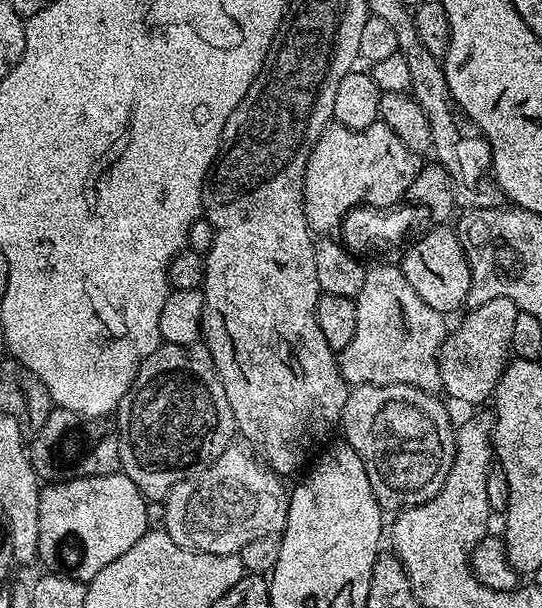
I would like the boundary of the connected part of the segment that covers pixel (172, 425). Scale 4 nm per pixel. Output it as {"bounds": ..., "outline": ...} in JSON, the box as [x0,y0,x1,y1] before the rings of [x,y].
{"bounds":[116,344,236,502],"outline":[[[159,344],[148,359],[138,368],[132,387],[118,404],[116,432],[118,434],[118,464],[121,472],[126,474],[132,483],[146,498],[147,502],[165,502],[166,497],[184,479],[203,473],[224,451],[231,448],[233,437],[236,437],[236,426],[232,407],[228,403],[228,395],[224,395],[222,381],[218,378],[218,370],[209,356],[201,352],[193,353],[193,348],[185,345]]]}

